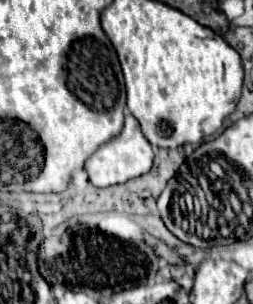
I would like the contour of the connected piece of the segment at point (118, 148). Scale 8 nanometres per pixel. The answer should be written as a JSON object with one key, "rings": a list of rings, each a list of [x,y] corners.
{"rings":[[[126,109],[126,123],[124,129],[118,137],[114,137],[110,143],[102,145],[88,161],[86,161],[86,171],[90,175],[90,183],[96,187],[108,187],[108,185],[118,185],[118,183],[126,183],[128,179],[140,177],[144,173],[148,173],[152,169],[152,147],[148,143],[148,139],[142,135],[140,131],[140,123],[136,121],[136,117],[132,117],[132,113]]]}

